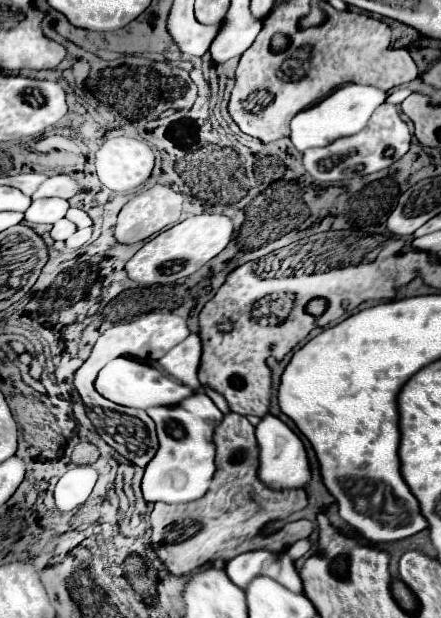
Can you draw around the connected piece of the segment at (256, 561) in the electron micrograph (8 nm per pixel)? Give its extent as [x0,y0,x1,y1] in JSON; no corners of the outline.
[226,550,302,592]

